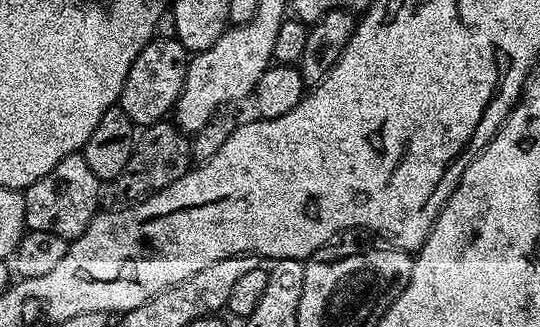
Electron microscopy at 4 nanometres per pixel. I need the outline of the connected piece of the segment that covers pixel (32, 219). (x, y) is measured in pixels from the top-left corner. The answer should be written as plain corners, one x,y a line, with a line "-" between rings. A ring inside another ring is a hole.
83,153
66,156
66,160
58,160
46,176
39,178
23,191
24,225
28,230
38,232
54,232
54,236
66,239
77,238
86,232
90,220
96,217
100,202
101,179
90,172
90,164
86,164

